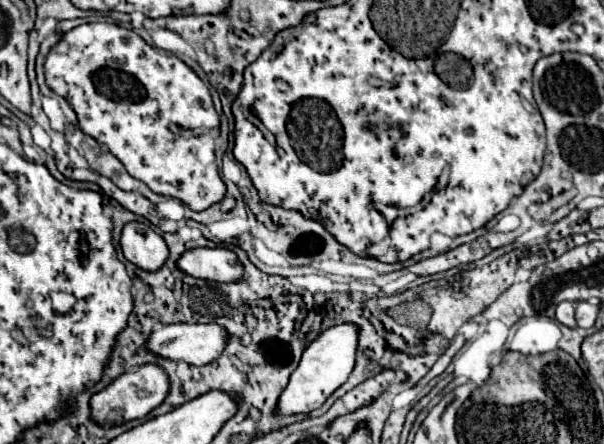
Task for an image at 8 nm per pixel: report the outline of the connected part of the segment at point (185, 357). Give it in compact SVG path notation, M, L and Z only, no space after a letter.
M161 324L149 334L145 348L155 356L169 358L175 362L187 362L193 366L203 366L213 362L225 348L225 330L217 324Z

